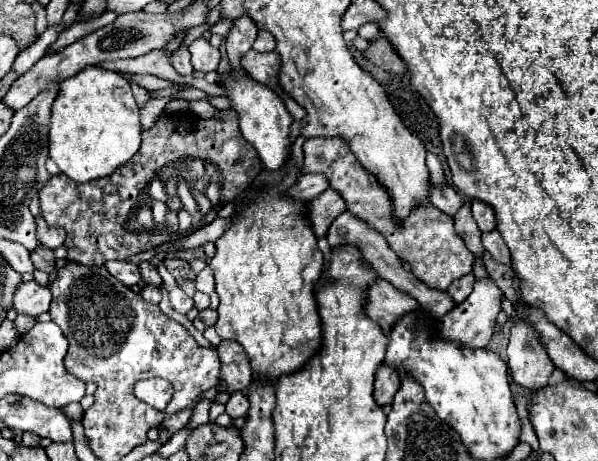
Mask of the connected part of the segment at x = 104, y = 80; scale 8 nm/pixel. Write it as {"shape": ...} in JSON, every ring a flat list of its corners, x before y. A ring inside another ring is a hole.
{"shape":[[100,66,80,70,76,76,60,82,58,96,52,104,48,130,50,158,58,164,60,172,74,182,90,182,110,176,140,148,142,126,138,112,140,108,126,78]]}

